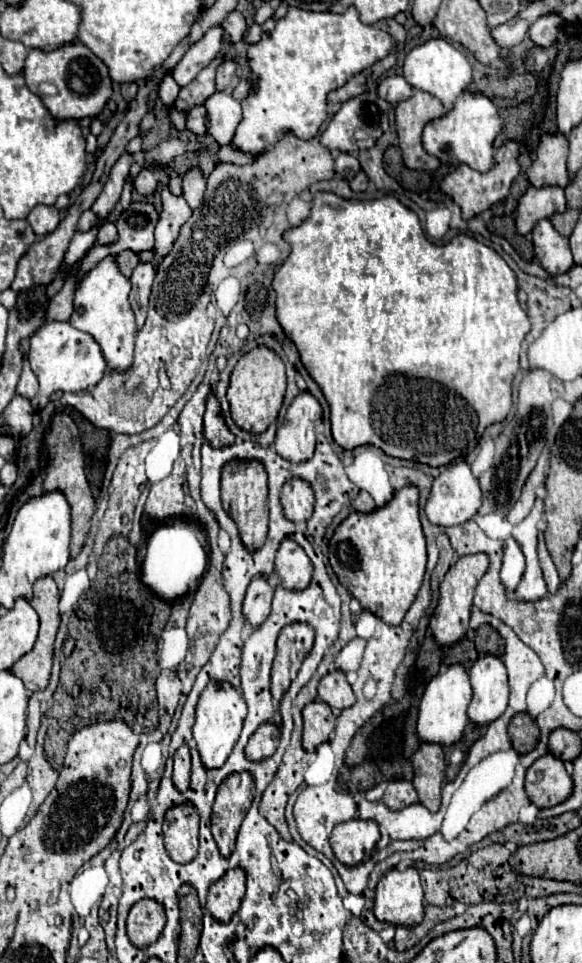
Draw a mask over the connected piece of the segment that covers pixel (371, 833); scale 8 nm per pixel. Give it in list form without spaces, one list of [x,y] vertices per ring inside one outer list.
[[[349,820],[331,832],[331,848],[337,860],[345,866],[363,864],[371,858],[377,842],[379,842],[379,828],[375,822],[365,820]]]

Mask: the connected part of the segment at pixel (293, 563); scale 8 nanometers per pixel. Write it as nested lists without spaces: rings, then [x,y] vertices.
[[[283,540],[275,558],[275,570],[283,588],[303,590],[311,582],[313,564],[295,540]]]

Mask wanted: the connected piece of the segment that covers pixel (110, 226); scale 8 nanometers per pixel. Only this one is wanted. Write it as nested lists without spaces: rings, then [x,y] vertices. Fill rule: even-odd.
[[[107,222],[101,226],[99,230],[99,238],[97,238],[97,244],[111,244],[117,240],[117,228],[113,222]]]

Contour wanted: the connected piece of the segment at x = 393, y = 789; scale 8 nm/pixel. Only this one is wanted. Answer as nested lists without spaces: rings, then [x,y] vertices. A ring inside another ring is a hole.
[[[405,780],[389,782],[389,786],[383,794],[383,804],[391,810],[401,810],[401,808],[415,804],[415,802],[417,802],[417,792],[415,792],[413,784],[405,782]]]

